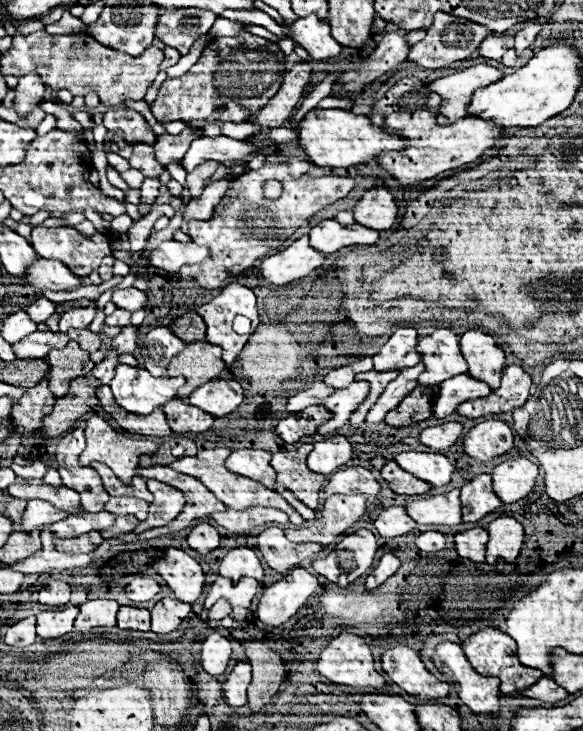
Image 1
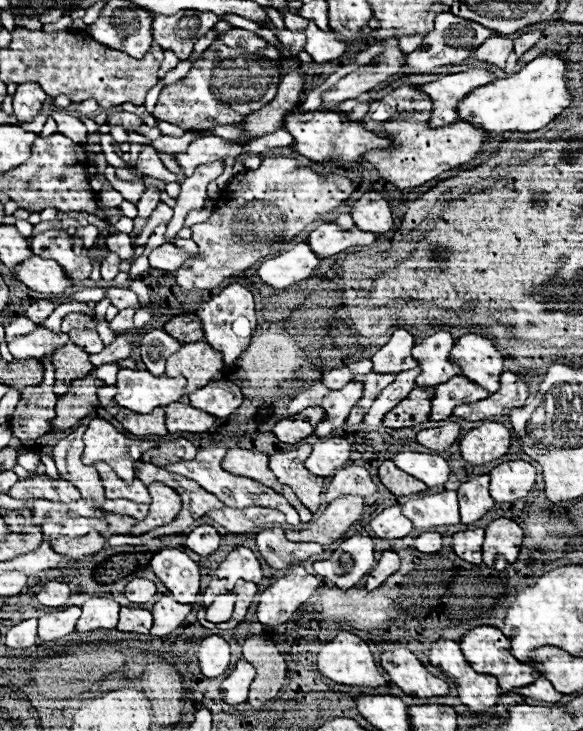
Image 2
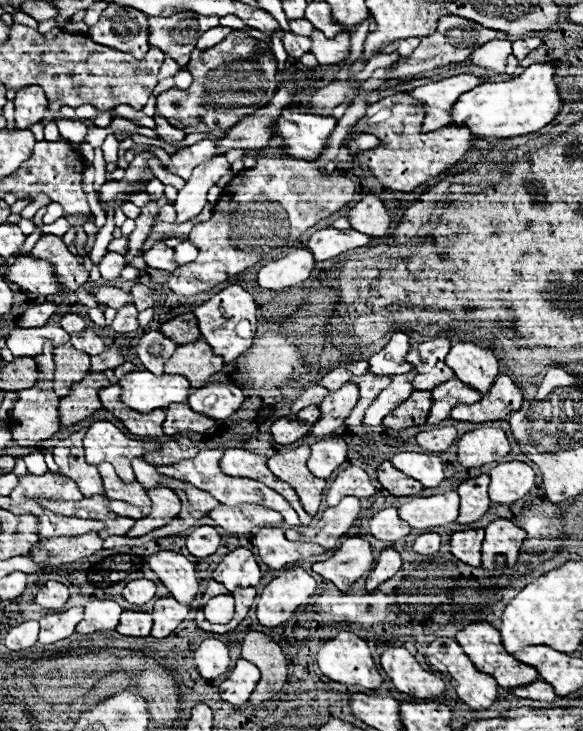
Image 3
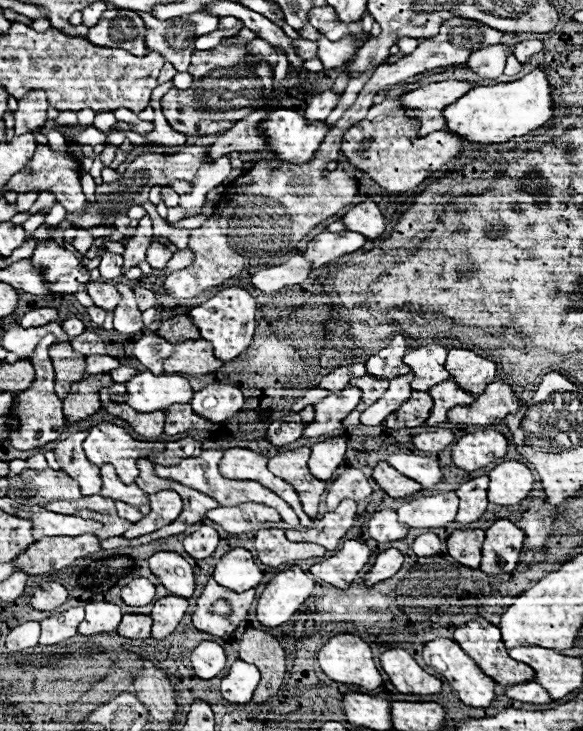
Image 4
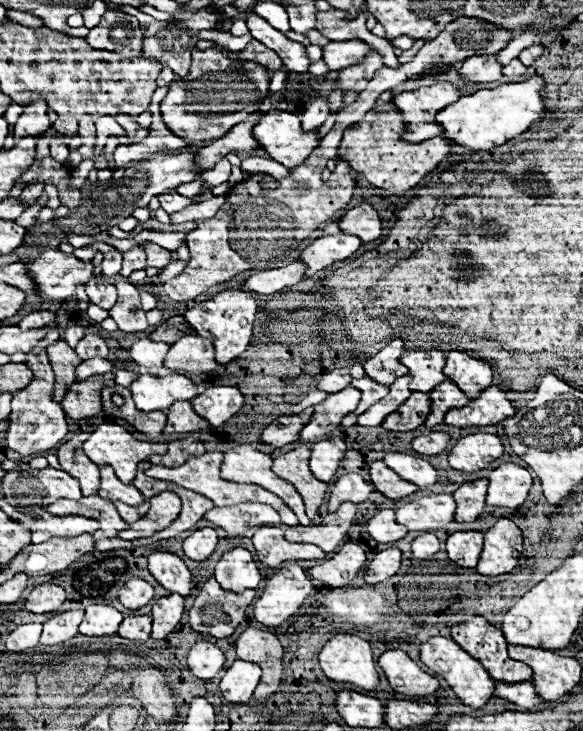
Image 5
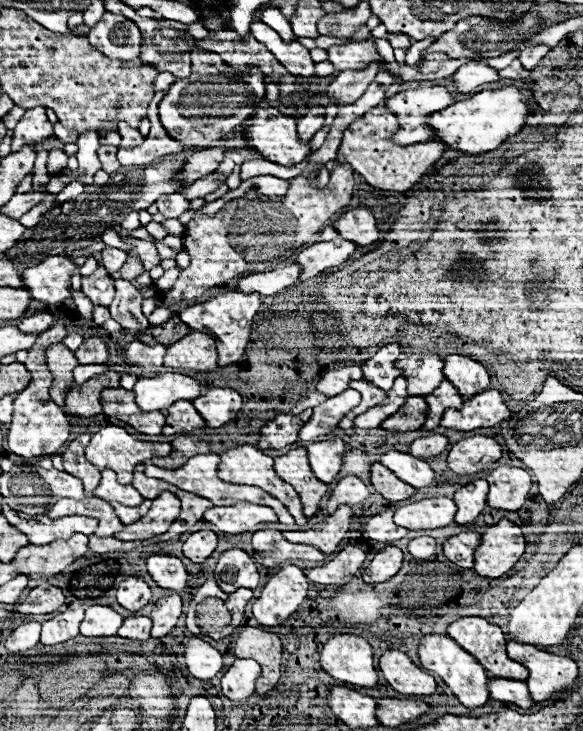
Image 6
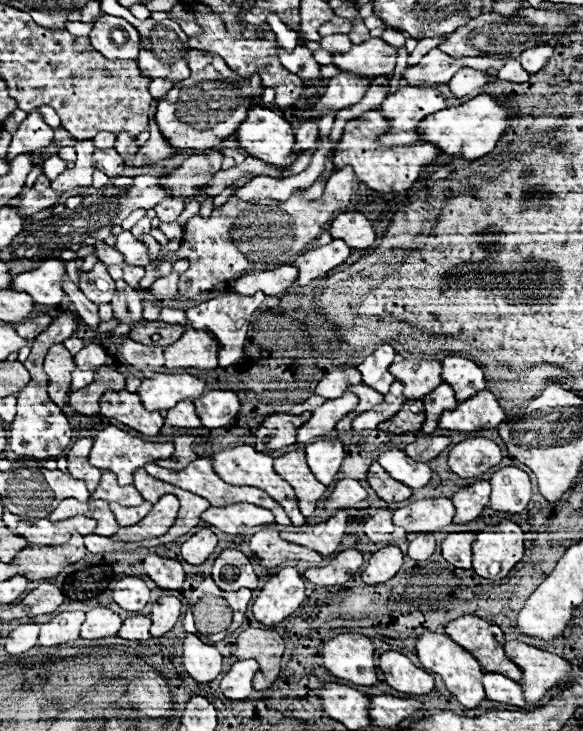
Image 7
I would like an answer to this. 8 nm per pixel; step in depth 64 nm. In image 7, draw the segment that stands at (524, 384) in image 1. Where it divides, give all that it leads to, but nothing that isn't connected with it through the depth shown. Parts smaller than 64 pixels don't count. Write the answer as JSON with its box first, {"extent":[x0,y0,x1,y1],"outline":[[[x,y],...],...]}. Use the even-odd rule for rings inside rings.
{"extent":[438,390,506,432],"outline":[[[482,390],[476,396],[460,402],[454,410],[444,410],[438,428],[454,432],[478,432],[486,426],[494,428],[502,422],[506,422],[506,414],[500,408],[496,396]]]}

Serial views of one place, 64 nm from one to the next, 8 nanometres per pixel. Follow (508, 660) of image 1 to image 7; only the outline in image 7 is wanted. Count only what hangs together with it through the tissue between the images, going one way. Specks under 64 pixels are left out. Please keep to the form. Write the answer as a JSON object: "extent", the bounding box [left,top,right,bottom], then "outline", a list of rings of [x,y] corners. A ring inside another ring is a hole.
{"extent":[446,616,522,680],"outline":[[[460,616],[446,624],[446,634],[466,648],[488,672],[502,672],[512,680],[522,678],[522,670],[504,654],[502,630],[478,616]]]}

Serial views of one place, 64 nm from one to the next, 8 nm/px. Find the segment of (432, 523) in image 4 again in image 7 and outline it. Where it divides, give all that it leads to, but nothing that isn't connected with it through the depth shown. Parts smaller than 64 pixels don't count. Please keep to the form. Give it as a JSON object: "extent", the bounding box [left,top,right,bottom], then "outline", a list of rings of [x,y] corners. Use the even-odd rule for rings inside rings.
{"extent":[394,498,454,532],"outline":[[[450,498],[418,500],[406,508],[394,510],[394,524],[406,532],[438,532],[440,528],[452,524],[454,506]]]}

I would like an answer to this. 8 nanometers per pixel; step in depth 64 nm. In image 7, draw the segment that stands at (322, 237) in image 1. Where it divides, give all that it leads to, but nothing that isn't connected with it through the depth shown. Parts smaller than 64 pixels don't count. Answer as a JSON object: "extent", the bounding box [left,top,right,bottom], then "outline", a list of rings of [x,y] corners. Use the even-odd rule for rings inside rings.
{"extent":[294,240,352,286],"outline":[[[332,240],[326,246],[304,252],[294,260],[294,266],[300,270],[296,278],[296,286],[306,286],[316,278],[326,276],[332,268],[340,266],[350,256],[350,252],[352,250],[342,240]]]}

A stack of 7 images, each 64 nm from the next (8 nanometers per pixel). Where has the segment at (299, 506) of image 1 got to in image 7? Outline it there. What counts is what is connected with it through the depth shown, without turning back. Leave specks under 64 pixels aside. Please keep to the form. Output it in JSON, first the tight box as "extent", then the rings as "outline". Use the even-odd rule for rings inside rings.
{"extent":[212,444,304,526],"outline":[[[242,444],[242,446],[228,448],[228,450],[222,450],[222,452],[214,454],[214,456],[212,456],[212,466],[214,466],[216,474],[218,474],[224,482],[228,482],[228,484],[232,484],[232,486],[254,486],[254,488],[262,488],[270,498],[274,498],[274,500],[286,510],[286,514],[290,516],[290,520],[292,520],[294,526],[302,526],[302,524],[304,524],[304,516],[302,516],[300,510],[298,510],[294,490],[292,490],[292,486],[290,486],[286,480],[282,480],[282,478],[274,472],[272,460],[274,460],[272,456],[268,456],[268,454],[264,454],[264,452],[256,452],[256,450],[254,450],[252,446],[248,446],[248,444]]]}

